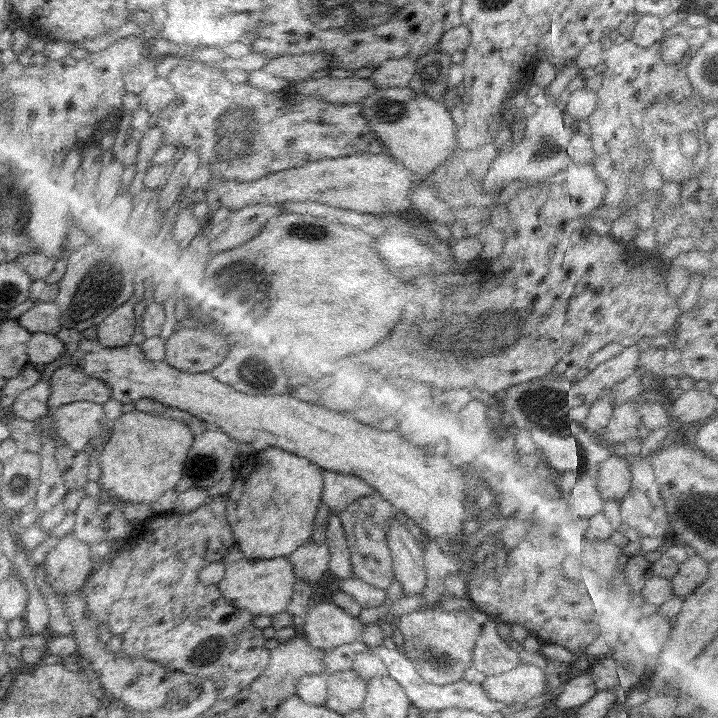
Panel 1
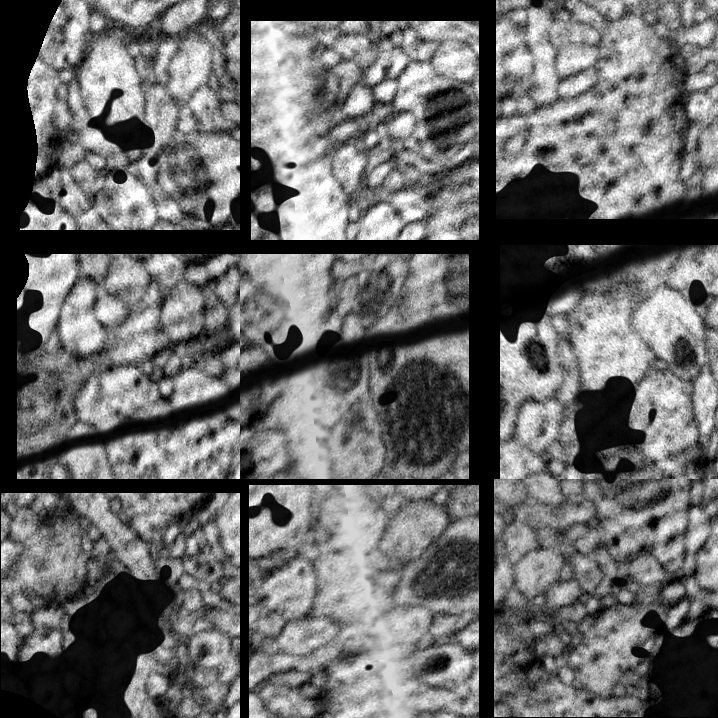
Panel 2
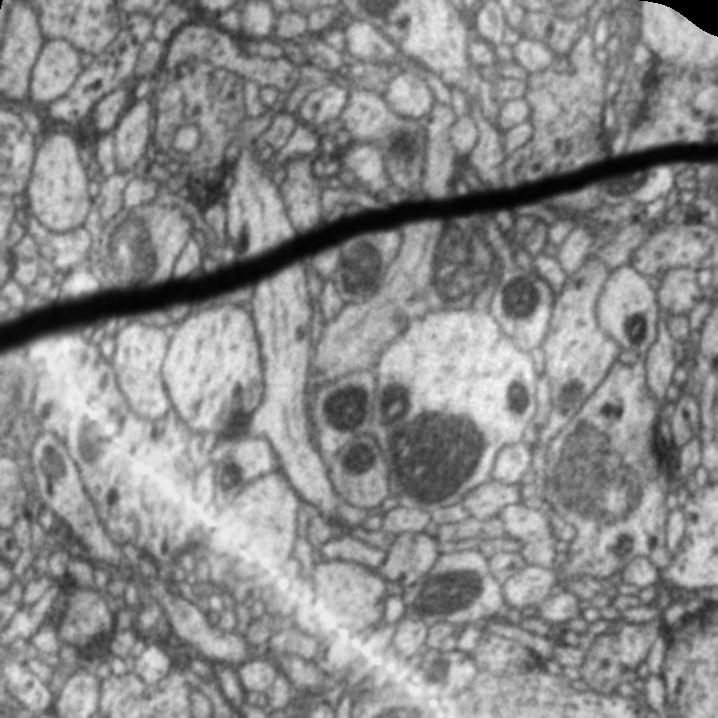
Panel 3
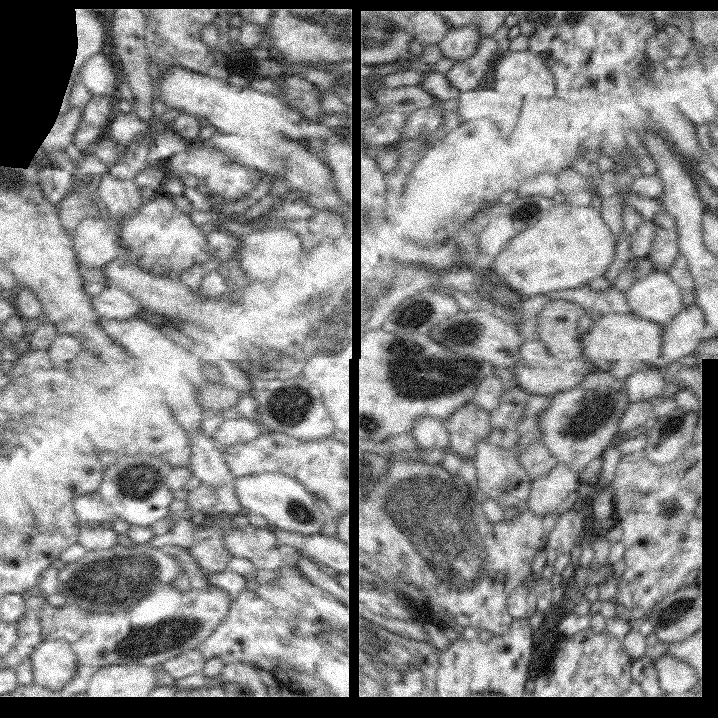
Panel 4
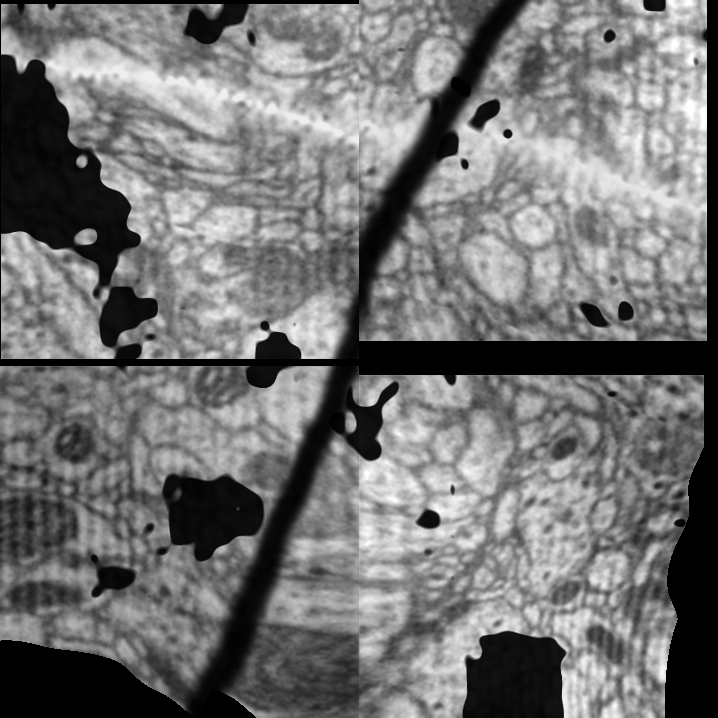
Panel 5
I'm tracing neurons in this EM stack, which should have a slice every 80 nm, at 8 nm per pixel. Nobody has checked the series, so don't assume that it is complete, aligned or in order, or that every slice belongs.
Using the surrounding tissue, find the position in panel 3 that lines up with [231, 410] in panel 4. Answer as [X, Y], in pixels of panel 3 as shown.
[543, 242]

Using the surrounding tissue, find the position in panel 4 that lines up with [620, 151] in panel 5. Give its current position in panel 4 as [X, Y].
[694, 178]

